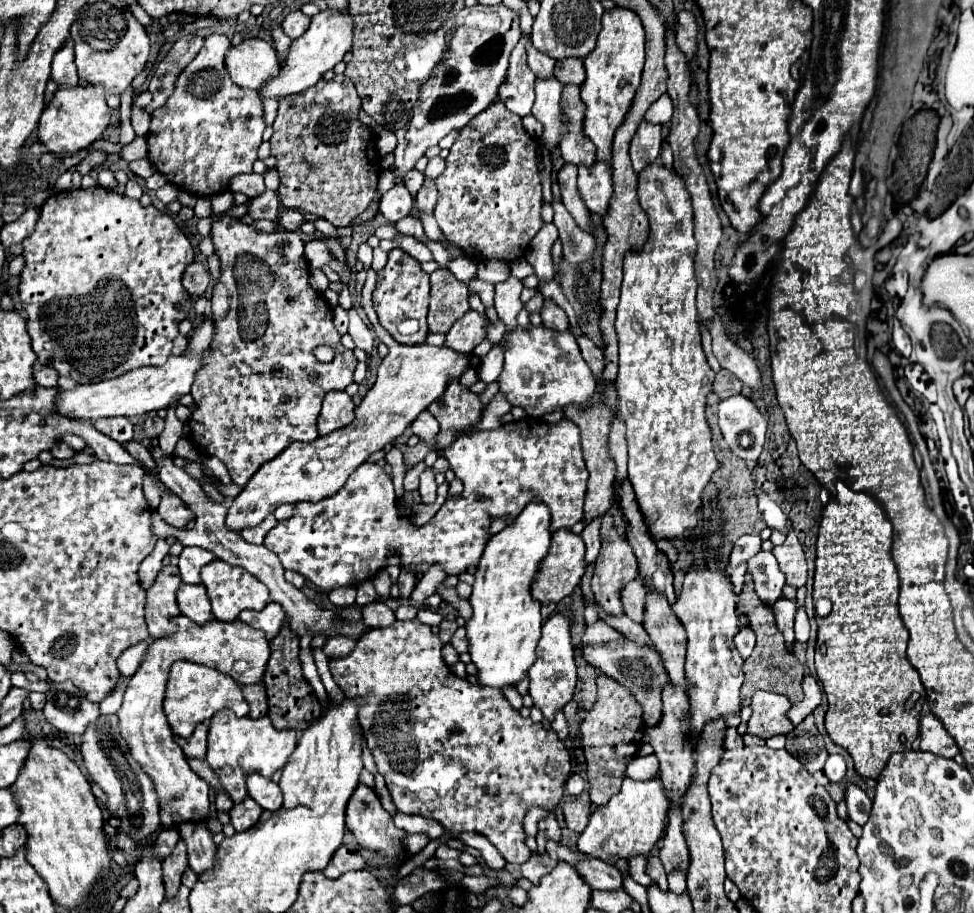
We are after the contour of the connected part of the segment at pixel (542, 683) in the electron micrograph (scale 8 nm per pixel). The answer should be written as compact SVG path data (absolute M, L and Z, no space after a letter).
M555 613L543 625L543 635L537 643L537 661L529 669L529 695L535 701L535 707L543 711L543 715L551 721L553 713L563 709L563 705L573 697L577 671L573 659L573 643L571 643L571 613Z

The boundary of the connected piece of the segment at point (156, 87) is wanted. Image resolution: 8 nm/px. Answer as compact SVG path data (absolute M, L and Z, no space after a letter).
M185 35L175 41L175 45L157 65L157 69L149 81L149 91L153 93L153 101L147 107L149 113L165 105L165 101L175 91L175 81L177 81L179 73L195 59L195 55L203 47L203 43L205 43L205 39L201 35Z

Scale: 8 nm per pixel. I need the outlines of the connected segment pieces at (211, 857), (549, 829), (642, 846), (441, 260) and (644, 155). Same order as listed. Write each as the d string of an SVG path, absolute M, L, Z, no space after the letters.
M183 823L181 839L187 845L187 857L189 857L189 867L201 877L203 873L211 871L217 863L217 845L207 831L207 827L195 827L195 823Z
M549 813L549 817L539 821L539 833L537 833L537 855L545 855L545 843L547 841L557 841L561 839L561 827L555 819L553 813Z
M625 775L621 791L609 799L607 805L597 807L589 819L587 829L581 833L579 851L613 863L617 857L629 859L635 855L649 855L659 837L665 831L665 819L669 813L669 797L663 789L659 775L647 781L635 781Z
M425 238L422 242L425 243L431 253L433 253L433 258L440 267L447 268L449 262L447 250L440 243L437 243L429 238Z
M641 123L633 141L631 141L631 161L635 173L639 173L643 167L653 163L659 157L661 151L661 125L651 125L651 123Z

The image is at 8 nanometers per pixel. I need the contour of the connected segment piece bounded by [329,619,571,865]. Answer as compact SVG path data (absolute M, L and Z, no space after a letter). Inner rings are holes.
M419 619L413 621L395 621L389 627L379 627L379 629L369 629L367 635L363 635L363 639L357 641L355 649L345 657L345 659L335 659L329 661L331 667L331 675L337 681L337 685L341 687L341 691L345 695L363 695L363 699L367 699L367 707L363 707L363 711L359 711L359 723L365 731L365 739L367 739L367 747L371 749L377 769L379 773L385 777L385 785L391 793L391 799L395 803L395 807L401 813L413 813L413 815L421 815L433 821L439 821L445 827L447 835L459 835L465 831L475 831L485 835L497 849L499 853L507 859L507 863L525 863L531 857L529 847L525 845L525 829L523 829L523 819L525 813L533 807L541 807L545 811L553 811L557 807L557 803L563 799L563 791L565 791L565 783L571 775L571 759L569 759L569 751L563 745L563 741L557 737L557 733L553 729L545 729L541 723L531 721L531 717L521 717L519 711L515 711L511 707L511 703L505 699L505 695L497 689L497 687L483 687L479 683L469 683L467 679L457 677L449 665L441 659L441 647L443 643L439 641L439 637L431 631L429 625L423 625ZM431 757L441 757L447 765L421 765L423 761L431 759Z

